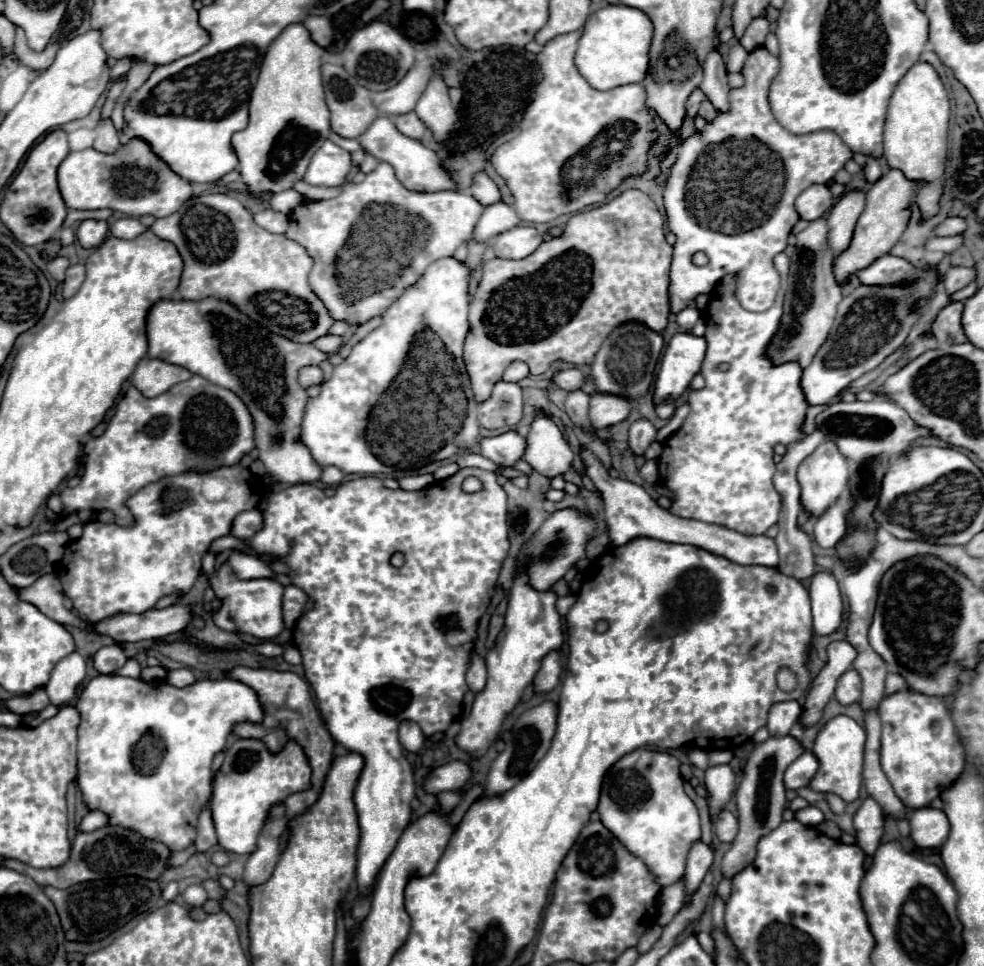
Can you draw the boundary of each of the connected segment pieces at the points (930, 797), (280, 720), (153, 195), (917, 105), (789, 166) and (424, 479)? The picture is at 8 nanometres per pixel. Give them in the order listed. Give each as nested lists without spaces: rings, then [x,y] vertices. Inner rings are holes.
[[[906,689],[884,695],[878,715],[882,721],[882,771],[902,803],[910,809],[928,807],[966,769],[966,753],[954,731],[946,703],[940,697]]]
[[[236,667],[228,673],[230,677],[254,687],[260,695],[260,701],[262,701],[262,707],[264,707],[264,721],[262,721],[262,727],[266,729],[284,729],[288,737],[292,739],[298,739],[298,743],[302,743],[308,759],[310,759],[310,765],[312,765],[312,789],[310,791],[304,791],[302,795],[290,795],[290,799],[286,799],[286,821],[292,821],[294,817],[302,815],[308,811],[308,807],[312,807],[320,793],[322,793],[322,783],[324,783],[324,777],[330,769],[330,763],[332,763],[332,751],[334,751],[334,739],[332,735],[328,733],[316,705],[314,705],[314,699],[310,695],[310,687],[306,683],[306,679],[298,677],[296,673],[292,671],[274,671],[274,669],[250,669],[250,667]]]
[[[130,139],[114,153],[102,153],[92,147],[72,151],[58,167],[60,193],[70,209],[114,209],[130,217],[154,215],[166,217],[178,211],[190,197],[192,185],[176,175],[144,139]]]
[[[916,61],[906,75],[896,83],[888,101],[888,113],[884,121],[884,157],[890,167],[898,167],[908,179],[922,179],[926,185],[918,191],[916,201],[924,217],[938,213],[938,199],[942,195],[944,159],[948,147],[948,121],[950,99],[936,73],[926,61]]]
[[[756,47],[750,51],[742,67],[744,85],[730,91],[728,111],[718,111],[718,115],[706,123],[702,133],[690,135],[680,147],[678,159],[664,187],[668,227],[678,237],[670,271],[672,313],[686,309],[698,295],[708,295],[724,275],[736,275],[736,297],[746,311],[766,311],[774,303],[780,287],[780,275],[774,269],[772,259],[786,249],[786,239],[800,219],[794,207],[796,197],[814,183],[832,181],[846,161],[852,159],[850,147],[846,147],[842,139],[834,135],[834,131],[792,135],[772,117],[766,95],[776,73],[778,59],[766,47]],[[698,251],[708,255],[708,263],[704,267],[696,267],[692,263],[692,255]]]
[[[426,473],[426,475],[412,475],[412,477],[402,477],[400,479],[400,487],[406,491],[420,491],[420,489],[428,489],[434,483],[434,475]]]

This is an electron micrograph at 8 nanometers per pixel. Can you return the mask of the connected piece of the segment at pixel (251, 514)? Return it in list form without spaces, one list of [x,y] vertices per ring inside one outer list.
[[[250,509],[250,511],[242,511],[234,519],[232,535],[238,537],[238,539],[250,539],[260,529],[262,529],[262,511],[260,509]]]

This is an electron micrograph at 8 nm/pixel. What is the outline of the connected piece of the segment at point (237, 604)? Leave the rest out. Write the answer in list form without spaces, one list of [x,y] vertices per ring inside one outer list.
[[[224,563],[212,577],[212,589],[216,595],[226,595],[226,603],[222,605],[222,611],[218,611],[218,615],[212,615],[218,627],[234,633],[248,633],[258,639],[274,639],[284,629],[284,621],[282,621],[284,587],[280,583],[274,583],[272,579],[238,581],[232,575],[230,565]]]

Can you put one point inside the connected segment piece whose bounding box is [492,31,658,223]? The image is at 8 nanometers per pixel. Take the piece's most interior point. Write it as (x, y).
(575, 144)

